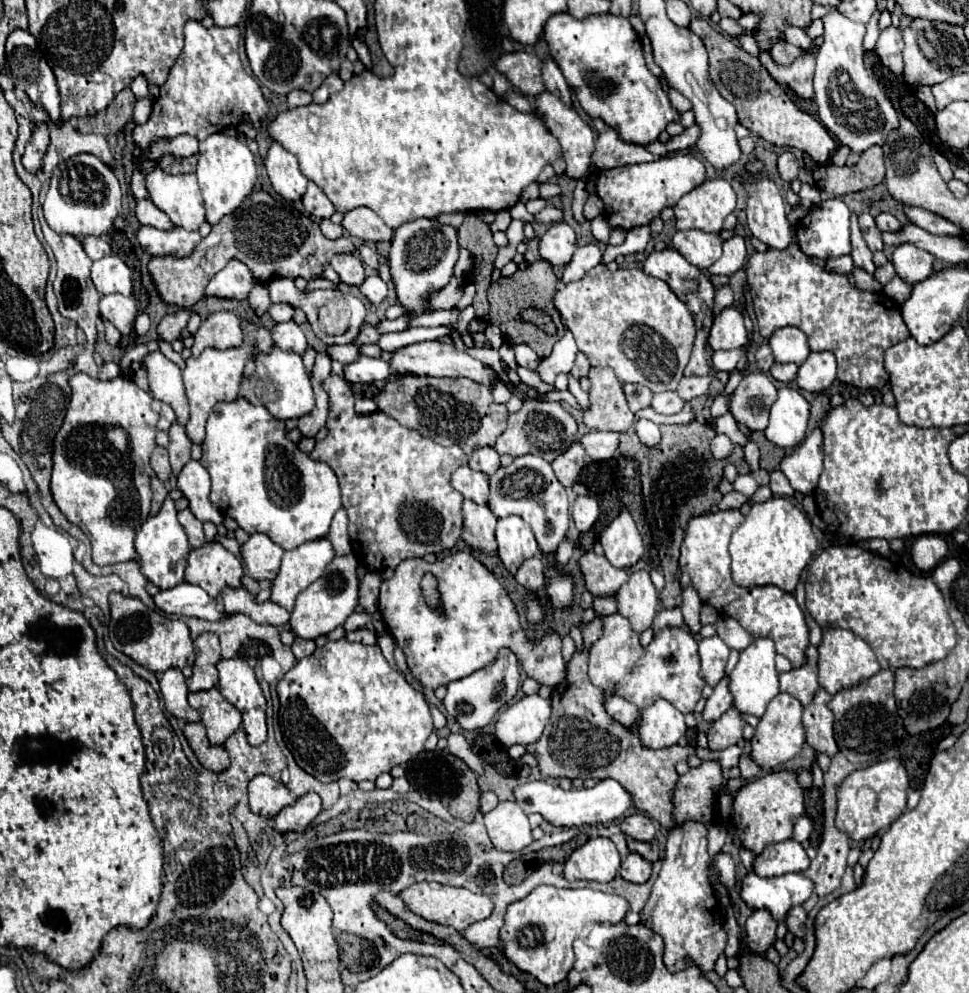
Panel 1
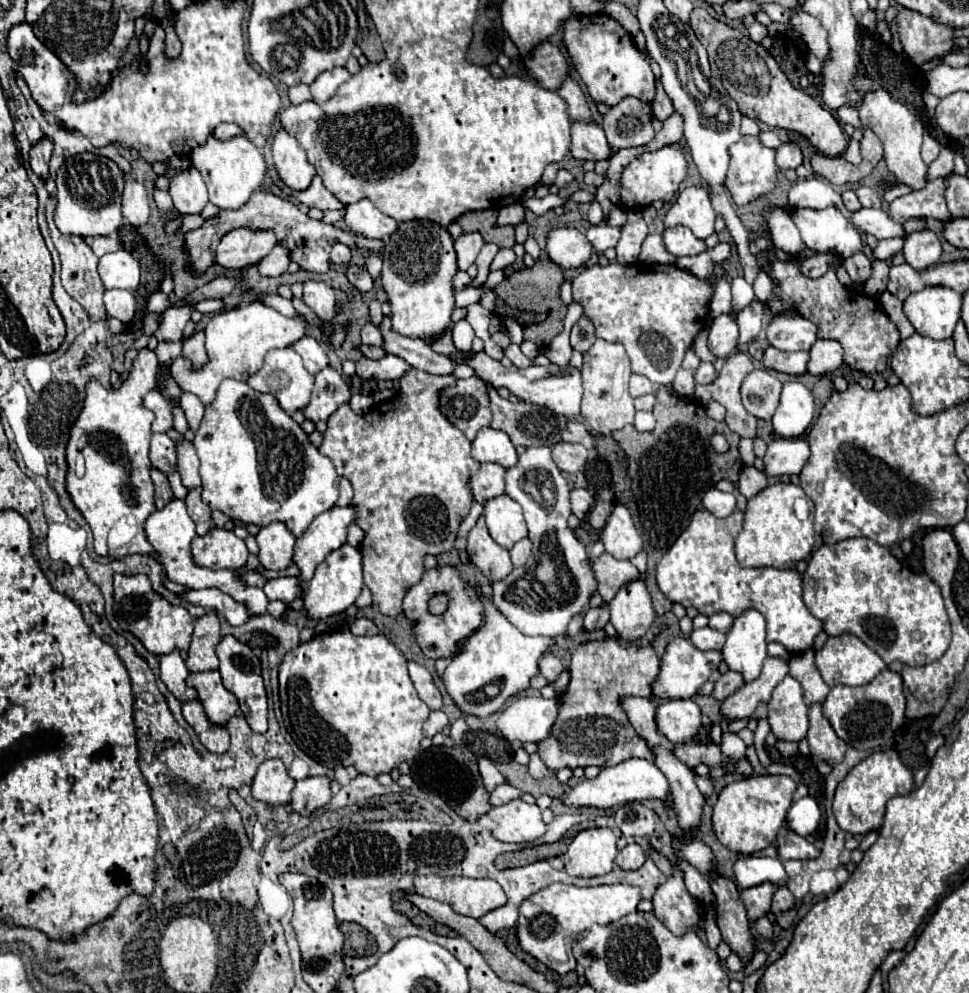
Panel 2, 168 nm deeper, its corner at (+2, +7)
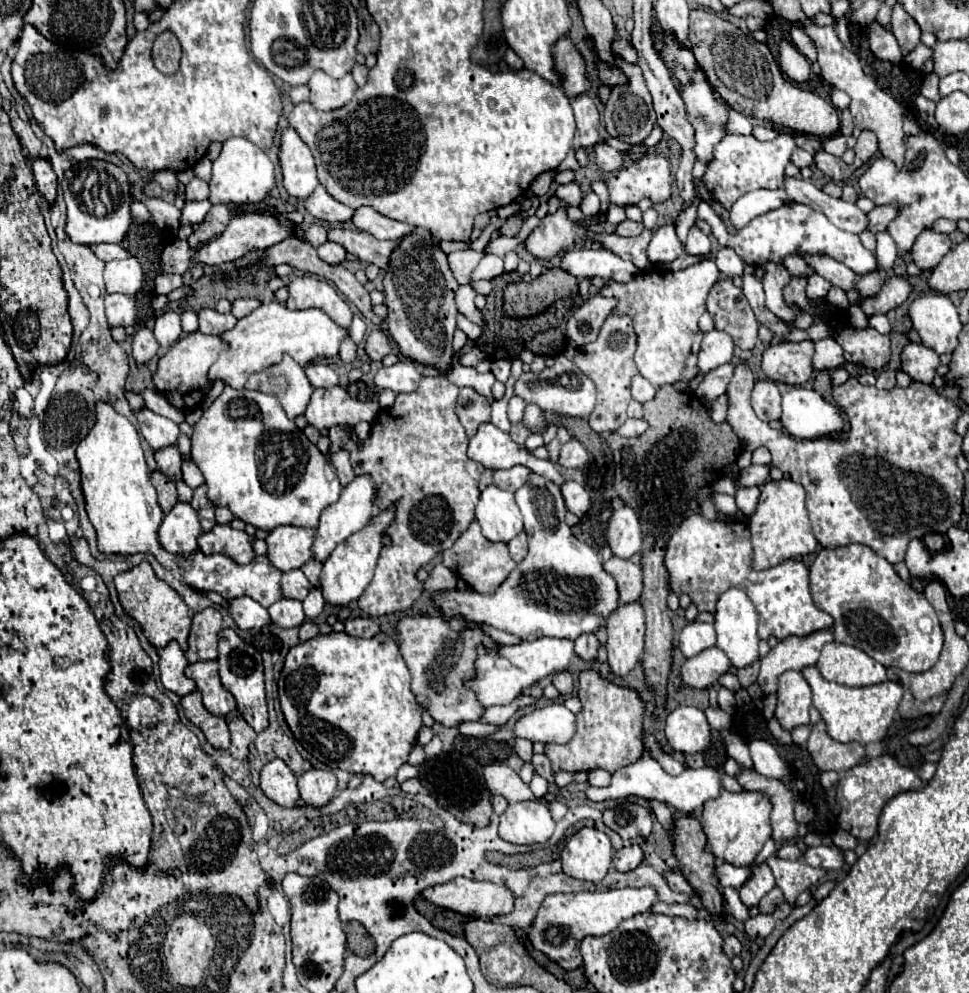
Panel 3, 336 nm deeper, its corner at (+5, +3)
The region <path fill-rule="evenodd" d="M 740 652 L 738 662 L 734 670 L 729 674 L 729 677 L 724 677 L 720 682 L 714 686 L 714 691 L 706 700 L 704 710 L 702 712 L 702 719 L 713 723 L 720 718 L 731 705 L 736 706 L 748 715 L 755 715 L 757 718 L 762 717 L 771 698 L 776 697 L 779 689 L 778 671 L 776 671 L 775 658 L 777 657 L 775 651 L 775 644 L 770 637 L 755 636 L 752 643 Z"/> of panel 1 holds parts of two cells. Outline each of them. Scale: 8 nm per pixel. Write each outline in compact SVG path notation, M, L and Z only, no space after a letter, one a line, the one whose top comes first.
M755 636L752 643L740 652L738 662L734 670L729 674L729 689L733 696L733 705L748 715L755 715L757 718L762 717L771 698L776 697L779 689L778 671L776 671L775 644L770 637Z
M725 676L714 686L713 693L708 697L708 700L706 700L701 716L702 719L713 723L733 705L733 696L729 689L729 683L729 677Z

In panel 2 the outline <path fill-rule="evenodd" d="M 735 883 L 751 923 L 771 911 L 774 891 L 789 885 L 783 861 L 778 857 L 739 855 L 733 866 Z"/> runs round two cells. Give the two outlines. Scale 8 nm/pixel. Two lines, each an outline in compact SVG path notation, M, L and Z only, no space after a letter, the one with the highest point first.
M739 855L733 866L735 883L739 890L747 890L753 886L761 886L770 882L775 890L789 885L789 875L786 873L783 861L778 857L756 857L754 855Z
M764 882L761 886L753 886L753 888L739 891L751 923L766 917L766 914L771 911L774 891L775 888L771 886L770 882Z

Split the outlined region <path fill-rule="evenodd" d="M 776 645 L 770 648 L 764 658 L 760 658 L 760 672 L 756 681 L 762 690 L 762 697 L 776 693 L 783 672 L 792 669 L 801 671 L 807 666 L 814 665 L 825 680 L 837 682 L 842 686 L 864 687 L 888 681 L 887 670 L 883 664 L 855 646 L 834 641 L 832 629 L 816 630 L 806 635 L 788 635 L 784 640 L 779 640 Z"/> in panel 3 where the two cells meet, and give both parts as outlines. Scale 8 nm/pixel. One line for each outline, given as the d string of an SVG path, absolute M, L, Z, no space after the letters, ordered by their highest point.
M832 629L812 631L806 635L788 635L770 648L764 658L760 658L760 672L757 677L762 697L776 693L779 678L785 671L798 671L807 666L817 665L822 649L834 641Z
M837 641L829 642L822 649L816 668L825 680L842 686L864 687L888 681L883 664L863 650Z

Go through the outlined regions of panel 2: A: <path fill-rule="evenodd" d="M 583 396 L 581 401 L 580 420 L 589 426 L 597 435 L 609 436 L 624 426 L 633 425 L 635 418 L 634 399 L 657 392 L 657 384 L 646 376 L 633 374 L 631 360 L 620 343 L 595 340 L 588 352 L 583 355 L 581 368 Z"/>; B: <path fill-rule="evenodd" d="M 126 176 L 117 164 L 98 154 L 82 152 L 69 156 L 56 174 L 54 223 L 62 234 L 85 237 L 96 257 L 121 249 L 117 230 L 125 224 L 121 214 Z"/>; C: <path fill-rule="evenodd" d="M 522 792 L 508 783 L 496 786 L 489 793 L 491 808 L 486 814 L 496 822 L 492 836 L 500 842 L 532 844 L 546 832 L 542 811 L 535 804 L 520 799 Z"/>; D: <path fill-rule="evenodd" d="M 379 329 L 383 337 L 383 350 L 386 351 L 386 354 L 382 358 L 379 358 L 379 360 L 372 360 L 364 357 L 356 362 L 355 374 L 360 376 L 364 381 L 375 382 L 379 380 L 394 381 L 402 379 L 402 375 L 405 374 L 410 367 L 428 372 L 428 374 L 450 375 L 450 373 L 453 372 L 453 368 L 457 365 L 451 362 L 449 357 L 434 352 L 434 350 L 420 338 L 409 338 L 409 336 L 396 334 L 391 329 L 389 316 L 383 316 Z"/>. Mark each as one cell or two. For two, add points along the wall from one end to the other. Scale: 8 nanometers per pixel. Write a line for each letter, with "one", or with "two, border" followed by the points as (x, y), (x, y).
A: two, border (632, 373), (628, 379), (628, 393), (633, 399)
B: two, border (116, 233), (101, 235), (87, 238)
C: two, border (519, 799), (515, 798), (501, 805), (491, 806)
D: two, border (386, 354), (392, 353), (397, 355), (411, 366)

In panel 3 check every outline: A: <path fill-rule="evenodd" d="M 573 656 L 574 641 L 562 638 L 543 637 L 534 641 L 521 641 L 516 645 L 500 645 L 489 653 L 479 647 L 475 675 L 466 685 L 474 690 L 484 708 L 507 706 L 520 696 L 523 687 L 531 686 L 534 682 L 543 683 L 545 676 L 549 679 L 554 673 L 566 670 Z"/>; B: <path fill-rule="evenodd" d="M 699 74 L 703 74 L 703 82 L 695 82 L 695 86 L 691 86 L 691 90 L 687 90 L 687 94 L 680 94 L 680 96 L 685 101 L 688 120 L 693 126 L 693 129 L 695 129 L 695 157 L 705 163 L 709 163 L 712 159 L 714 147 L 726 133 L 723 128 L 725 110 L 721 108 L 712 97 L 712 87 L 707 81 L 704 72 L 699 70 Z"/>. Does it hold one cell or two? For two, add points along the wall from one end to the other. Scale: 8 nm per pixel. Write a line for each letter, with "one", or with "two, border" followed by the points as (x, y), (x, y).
A: one
B: one

